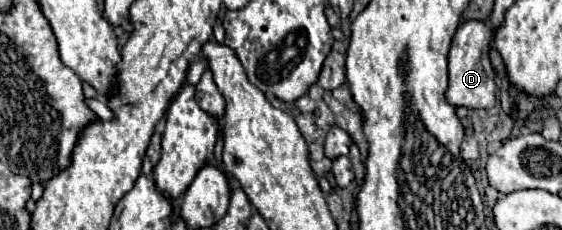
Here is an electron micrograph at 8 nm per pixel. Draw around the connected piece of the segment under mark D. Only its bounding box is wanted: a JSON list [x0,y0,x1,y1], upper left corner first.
[446,21,496,109]

